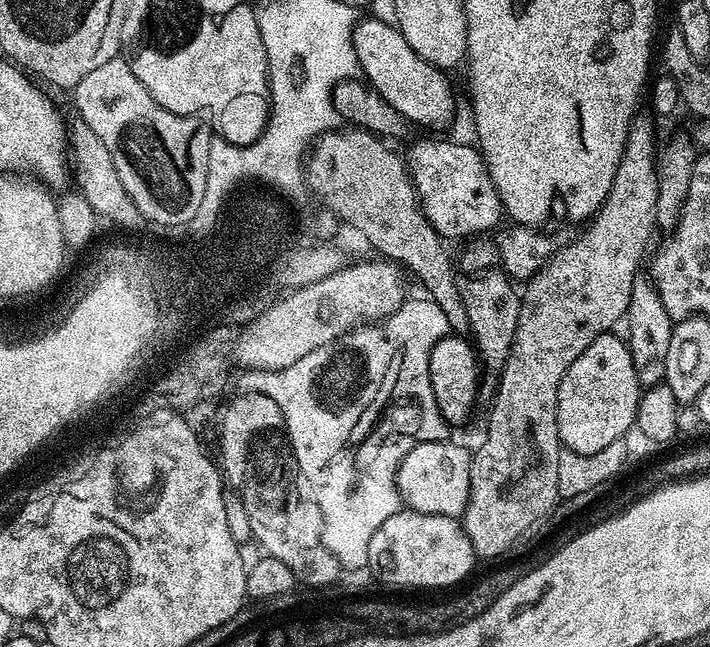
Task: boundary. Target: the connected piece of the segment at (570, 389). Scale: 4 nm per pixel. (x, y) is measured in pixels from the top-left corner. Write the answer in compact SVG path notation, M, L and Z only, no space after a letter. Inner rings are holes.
M612 332L600 335L571 363L558 388L558 430L563 447L567 451L594 454L611 442L623 439L635 425L641 395L642 389L627 343Z

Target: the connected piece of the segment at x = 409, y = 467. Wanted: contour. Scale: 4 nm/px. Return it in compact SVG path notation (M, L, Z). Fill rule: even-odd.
M421 440L402 458L396 475L401 501L411 511L439 516L463 517L470 498L470 466L473 453L447 440Z

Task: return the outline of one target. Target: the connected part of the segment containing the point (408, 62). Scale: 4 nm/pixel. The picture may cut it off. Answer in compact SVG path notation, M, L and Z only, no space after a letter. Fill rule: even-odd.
M364 20L357 23L352 31L352 45L356 51L356 62L363 79L375 88L377 94L384 99L405 121L417 124L420 128L448 128L456 116L456 96L452 93L452 84L445 73L430 62L426 62L414 50L410 50L410 42L400 32L395 23L387 24L384 20Z

